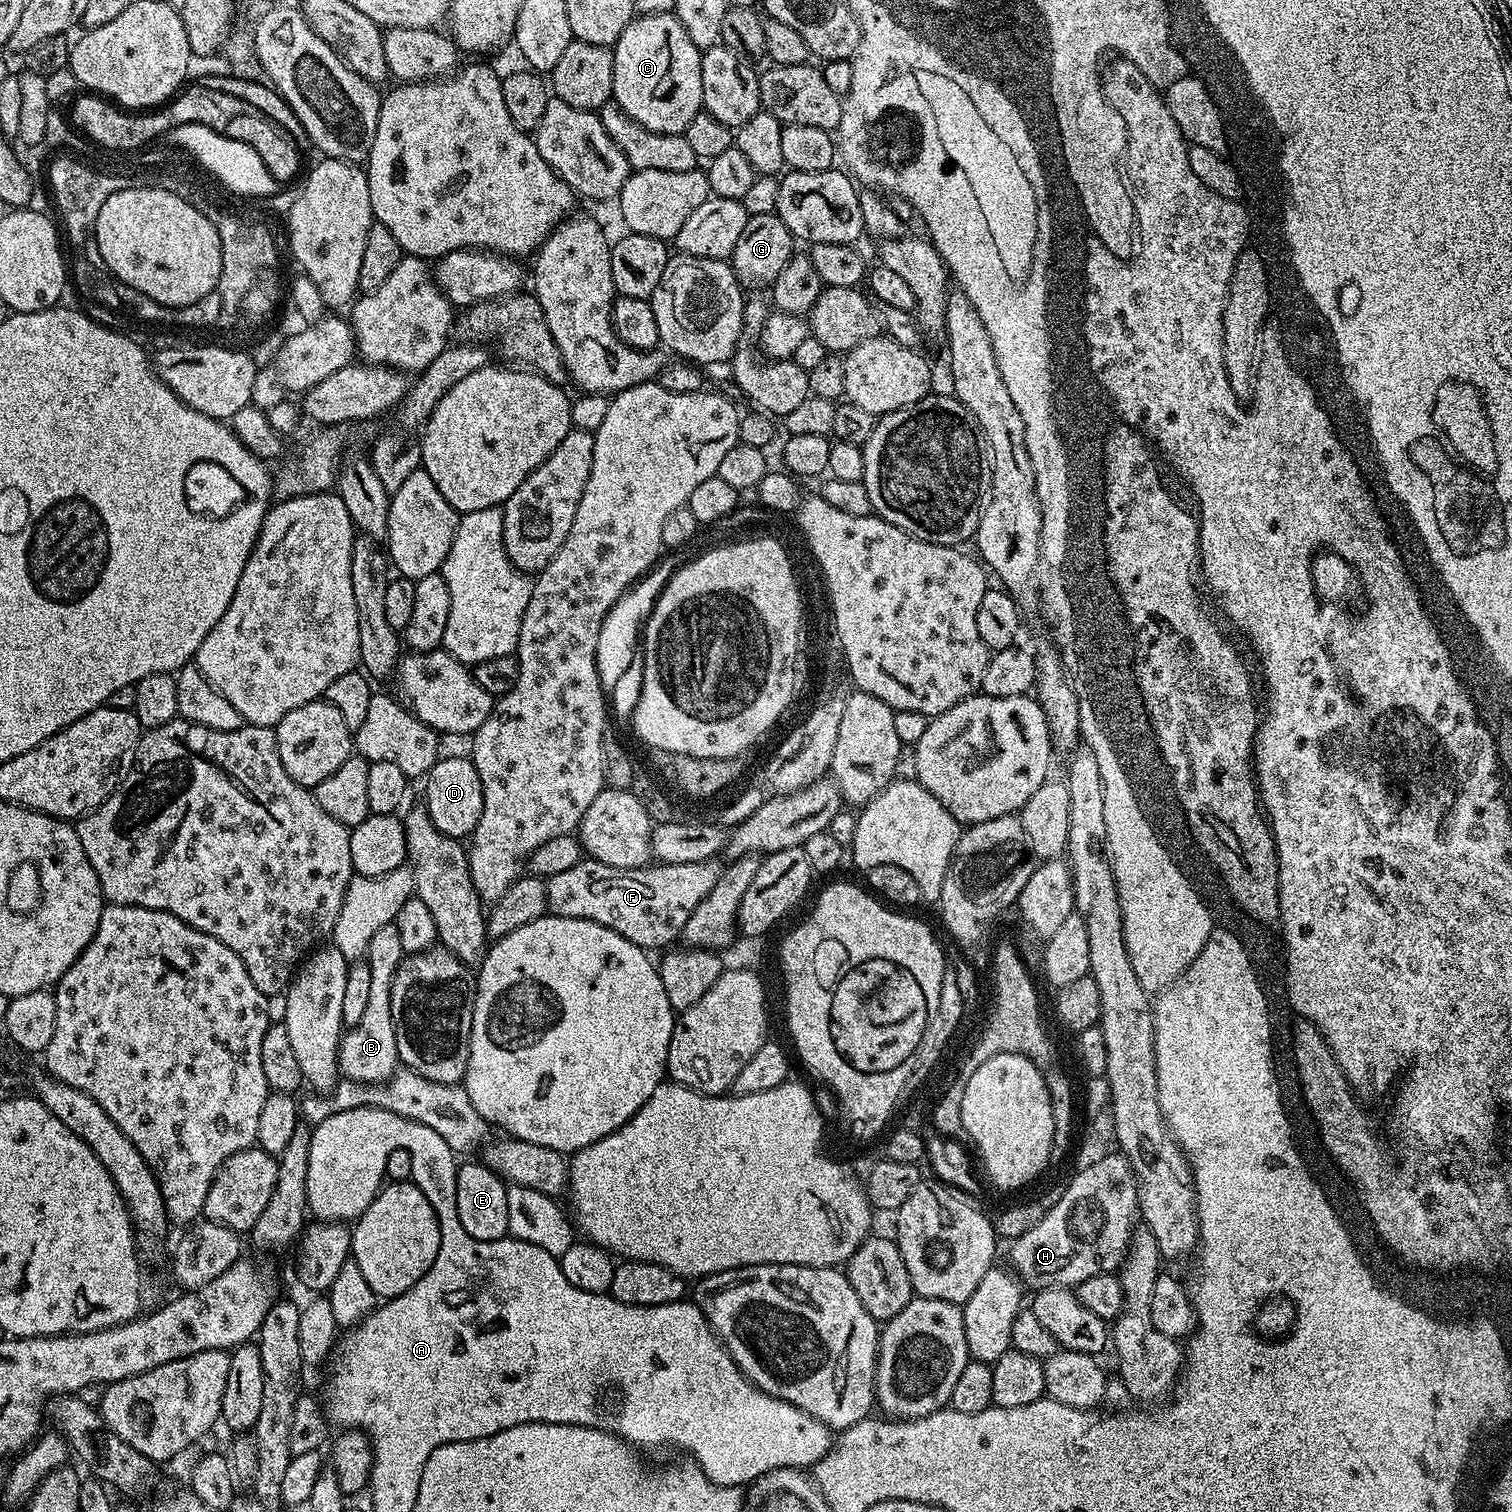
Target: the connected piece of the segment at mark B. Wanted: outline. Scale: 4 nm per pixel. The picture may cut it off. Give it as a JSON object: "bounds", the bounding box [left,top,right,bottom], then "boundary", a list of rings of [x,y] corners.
{"bounds":[340,922,405,1084],"boundary":[[[394,922],[381,926],[374,933],[374,938],[370,938],[366,953],[371,975],[370,1002],[366,1005],[366,1014],[362,1014],[357,1024],[351,1025],[340,1037],[340,1075],[345,1080],[352,1080],[355,1084],[383,1084],[398,1070],[396,1035],[390,1014],[390,990],[394,974],[405,955],[398,926]]]}

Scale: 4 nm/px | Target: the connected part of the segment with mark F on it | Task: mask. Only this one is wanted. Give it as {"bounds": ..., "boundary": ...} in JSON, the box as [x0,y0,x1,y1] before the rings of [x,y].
{"bounds":[547,858,722,950],"boundary":[[[581,858],[570,870],[547,877],[548,912],[553,916],[593,920],[640,948],[664,950],[681,939],[690,914],[714,890],[722,871],[720,862],[713,858],[689,864],[656,862],[643,868],[615,868]]]}

